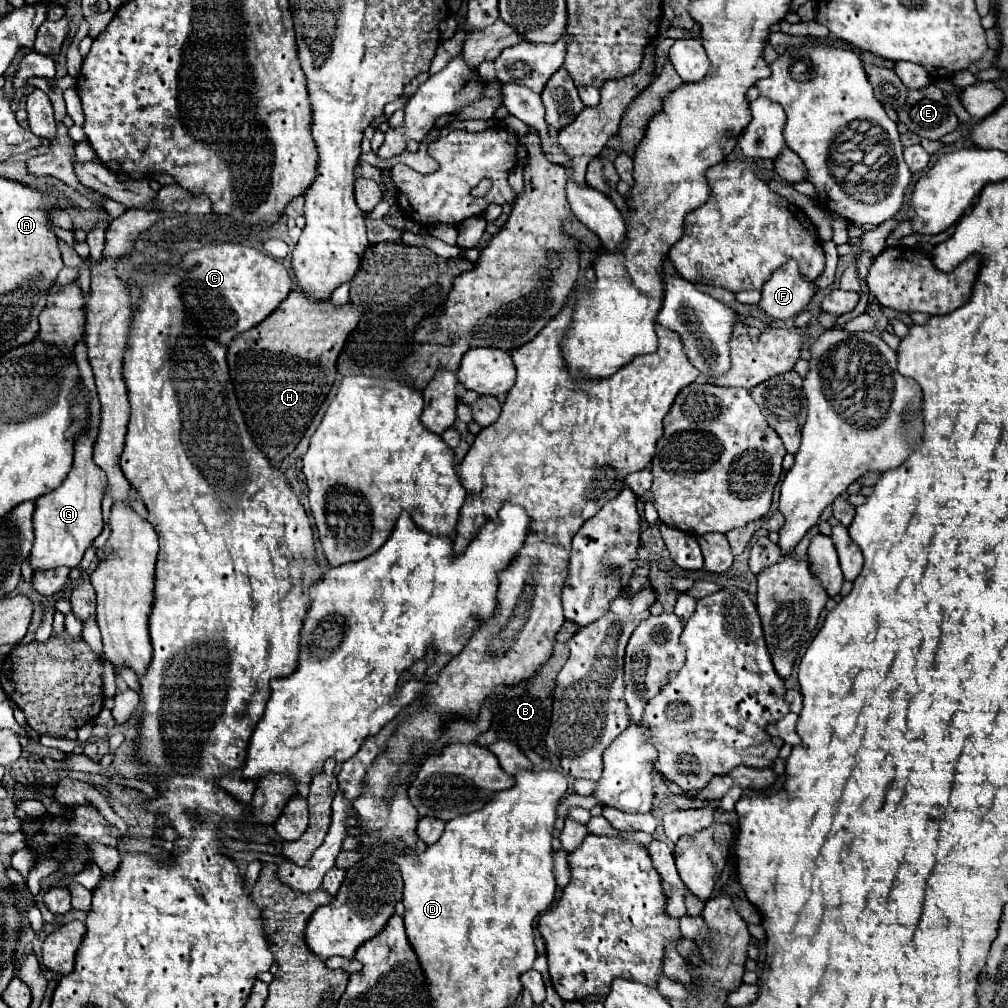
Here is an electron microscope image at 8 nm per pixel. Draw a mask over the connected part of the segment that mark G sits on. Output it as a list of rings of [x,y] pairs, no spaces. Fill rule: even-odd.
[[[87,433],[75,439],[75,463],[65,481],[53,491],[41,495],[35,501],[33,529],[35,543],[29,555],[29,563],[33,571],[39,569],[55,569],[55,567],[79,567],[85,549],[93,543],[93,539],[103,531],[101,517],[101,499],[103,499],[105,473],[93,463],[93,441]]]

